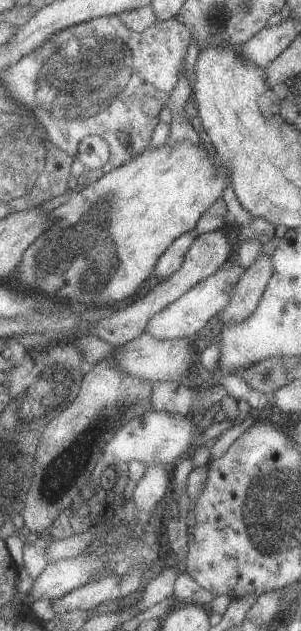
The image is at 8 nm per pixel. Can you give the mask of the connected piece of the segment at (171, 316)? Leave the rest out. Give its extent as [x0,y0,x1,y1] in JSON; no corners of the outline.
[145,251,245,340]

